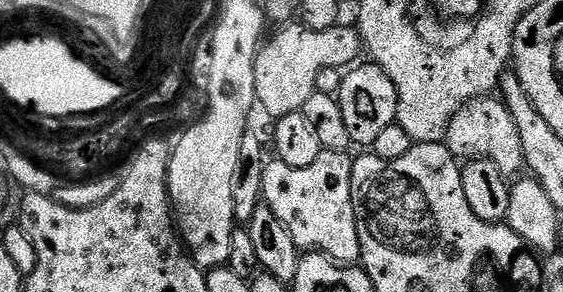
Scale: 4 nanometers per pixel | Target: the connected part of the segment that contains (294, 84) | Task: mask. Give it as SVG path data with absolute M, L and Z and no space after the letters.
M288 24L275 32L271 39L269 38L260 45L259 55L255 58L255 100L261 110L263 106L264 112L272 114L272 119L275 120L302 111L305 100L309 100L309 96L315 94L317 72L325 72L325 68L343 70L358 63L360 61L359 54L364 53L363 42L359 38L358 29L354 25L340 24L325 32L317 32L316 30L308 30L302 24Z

